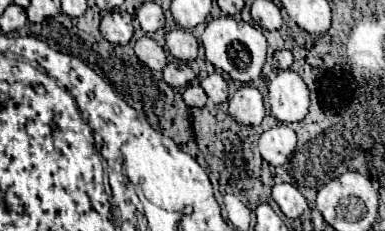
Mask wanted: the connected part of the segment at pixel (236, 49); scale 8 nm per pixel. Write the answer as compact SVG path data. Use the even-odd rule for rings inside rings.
M219 17L207 25L201 43L205 49L205 59L213 63L217 69L221 69L223 73L227 73L233 81L251 83L259 79L261 69L265 65L265 49L267 49L267 41L261 29L245 21L235 21L233 17Z

